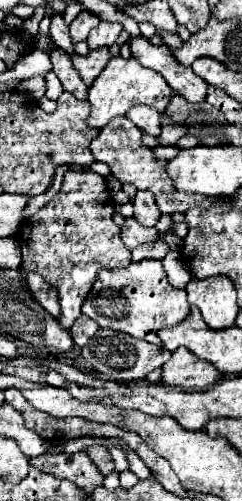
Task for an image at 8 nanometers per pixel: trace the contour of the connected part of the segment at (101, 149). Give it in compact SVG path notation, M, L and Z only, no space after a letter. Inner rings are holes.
M113 117L99 135L91 142L90 150L95 157L95 161L107 163L113 177L117 177L121 183L131 183L137 189L143 191L153 191L153 193L173 193L175 185L165 173L165 159L157 159L151 149L141 141L141 131L133 127L133 123L127 117Z

